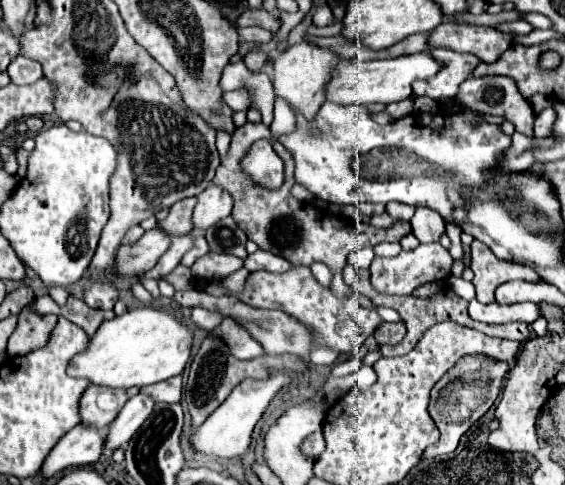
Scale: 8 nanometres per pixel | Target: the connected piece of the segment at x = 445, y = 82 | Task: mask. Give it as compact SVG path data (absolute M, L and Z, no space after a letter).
M432 48L434 58L442 64L442 70L428 80L414 82L414 96L428 96L432 100L454 98L460 90L460 84L474 72L480 60L472 54L458 54L448 48Z

